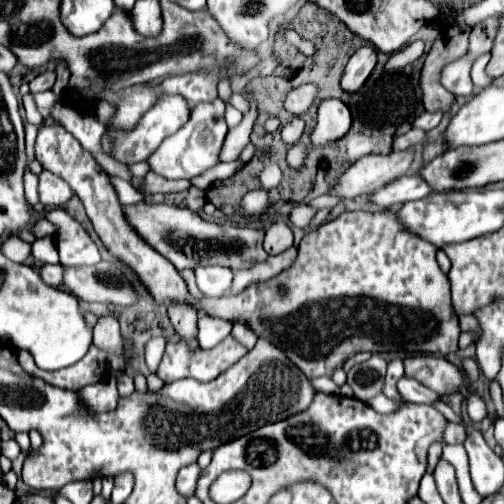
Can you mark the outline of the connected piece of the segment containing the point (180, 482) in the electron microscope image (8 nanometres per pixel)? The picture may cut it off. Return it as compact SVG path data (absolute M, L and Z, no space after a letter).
M192 462L192 464L184 466L184 468L178 472L176 488L178 488L178 492L180 492L184 498L194 496L194 488L196 488L198 476L200 476L200 466L198 466L198 462Z

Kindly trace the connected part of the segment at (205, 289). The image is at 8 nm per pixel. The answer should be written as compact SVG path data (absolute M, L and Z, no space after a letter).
M200 266L196 268L196 282L204 296L224 296L232 288L234 272L222 266Z

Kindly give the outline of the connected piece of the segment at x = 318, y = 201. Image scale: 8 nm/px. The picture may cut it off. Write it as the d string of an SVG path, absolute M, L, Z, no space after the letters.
M318 196L318 198L310 200L310 206L316 208L316 210L322 210L322 208L332 208L332 206L336 206L338 202L340 202L340 200L334 198L334 196Z

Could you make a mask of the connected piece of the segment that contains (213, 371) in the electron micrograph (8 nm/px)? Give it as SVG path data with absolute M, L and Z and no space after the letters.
M232 336L224 338L218 346L210 350L190 352L182 342L168 342L162 362L158 366L158 376L170 384L180 378L196 378L200 382L210 382L232 364L236 364L248 350L238 344Z

